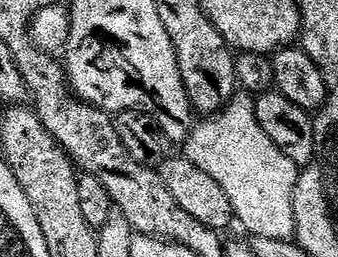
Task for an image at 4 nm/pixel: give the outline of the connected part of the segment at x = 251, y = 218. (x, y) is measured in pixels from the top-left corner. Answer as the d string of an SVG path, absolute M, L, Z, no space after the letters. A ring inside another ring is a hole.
M235 96L217 114L203 117L185 135L185 146L184 157L192 160L196 168L208 172L208 176L212 176L212 180L224 188L228 200L232 200L237 225L242 225L247 235L268 240L294 238L296 170L284 164L284 152L280 152L280 148L268 140L268 132L260 128L253 97Z

